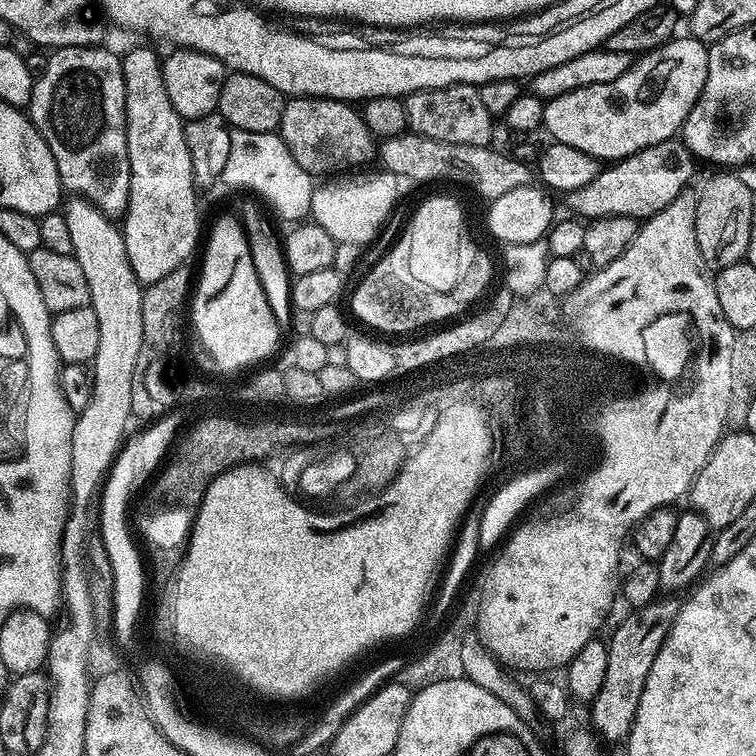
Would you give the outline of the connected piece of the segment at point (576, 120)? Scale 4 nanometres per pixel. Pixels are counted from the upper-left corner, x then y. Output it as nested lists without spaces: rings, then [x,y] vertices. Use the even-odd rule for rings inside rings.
[[[684,34],[681,40],[672,38],[660,48],[643,53],[632,63],[630,70],[622,74],[622,78],[614,78],[614,82],[602,82],[598,86],[582,86],[582,90],[570,90],[547,101],[543,131],[548,131],[555,143],[574,146],[574,150],[582,150],[582,154],[590,154],[598,162],[624,160],[646,146],[671,140],[683,129],[690,110],[694,110],[706,86],[708,49],[709,45],[691,34]]]

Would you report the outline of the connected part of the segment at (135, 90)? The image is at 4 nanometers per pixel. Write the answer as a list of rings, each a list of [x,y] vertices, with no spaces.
[[[132,48],[128,53],[123,53],[122,74],[126,90],[124,113],[130,158],[130,198],[128,208],[122,214],[122,231],[130,266],[144,286],[158,282],[158,278],[166,278],[166,274],[170,274],[170,270],[174,270],[179,264],[188,264],[196,243],[198,248],[202,240],[200,204],[196,201],[198,185],[190,162],[190,150],[186,150],[185,121],[180,119],[178,110],[174,110],[170,94],[166,94],[166,82],[162,78],[163,69],[161,53],[156,53],[152,48]]]

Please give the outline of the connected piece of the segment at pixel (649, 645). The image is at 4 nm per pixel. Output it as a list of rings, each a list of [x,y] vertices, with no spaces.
[[[659,596],[642,609],[635,609],[622,624],[611,631],[608,638],[607,670],[602,688],[590,702],[591,727],[603,740],[623,741],[632,728],[642,696],[646,675],[654,664],[654,658],[662,646],[680,612],[681,601]]]

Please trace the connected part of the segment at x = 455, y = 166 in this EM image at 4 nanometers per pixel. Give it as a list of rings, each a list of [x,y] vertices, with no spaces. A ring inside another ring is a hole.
[[[411,130],[403,131],[399,136],[381,139],[378,144],[378,160],[383,171],[392,172],[398,178],[408,180],[434,180],[436,178],[456,178],[468,188],[473,188],[484,202],[502,198],[502,194],[510,194],[510,190],[527,188],[533,183],[534,172],[531,167],[518,162],[507,151],[495,152],[489,146],[458,146],[450,142],[434,142],[434,138],[418,136]],[[439,152],[450,154],[450,164],[440,164],[436,159]]]

